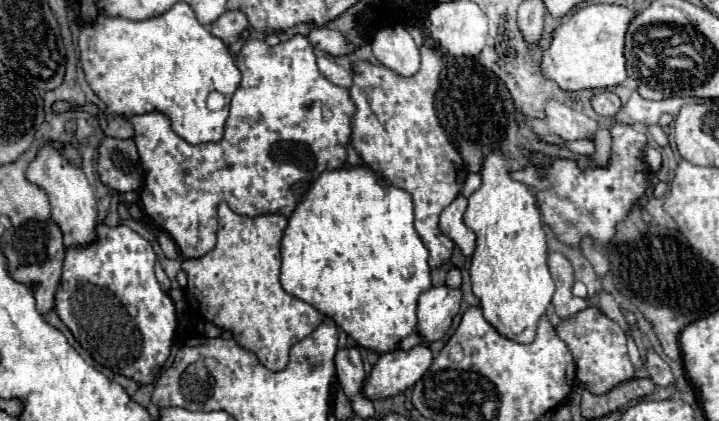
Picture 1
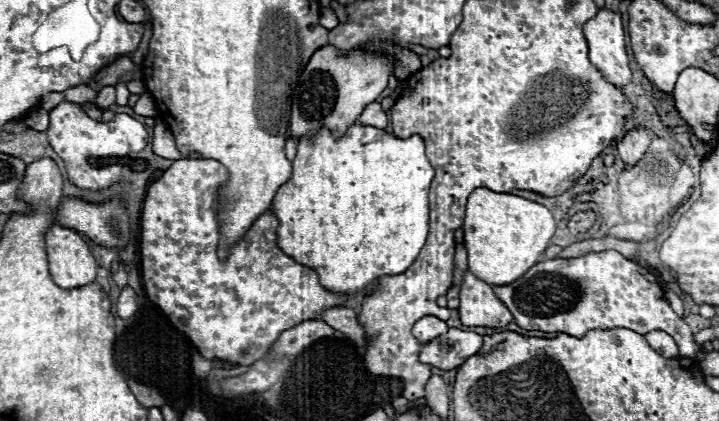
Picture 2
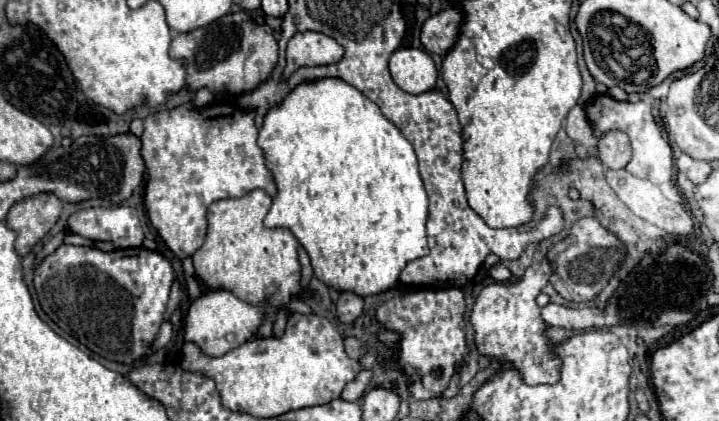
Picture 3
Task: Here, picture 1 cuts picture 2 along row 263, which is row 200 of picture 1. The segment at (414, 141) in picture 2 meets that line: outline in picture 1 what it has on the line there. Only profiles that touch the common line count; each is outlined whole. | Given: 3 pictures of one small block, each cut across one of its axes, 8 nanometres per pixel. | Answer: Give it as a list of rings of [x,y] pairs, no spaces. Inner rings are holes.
[[[360,164],[360,166],[348,166],[348,168],[338,168],[338,170],[332,170],[332,172],[322,172],[316,180],[308,182],[306,184],[306,192],[300,196],[298,204],[296,204],[296,210],[292,212],[292,216],[288,218],[288,226],[284,230],[284,236],[282,236],[282,274],[280,274],[280,284],[282,288],[312,304],[314,308],[318,308],[324,316],[332,318],[358,346],[364,346],[364,348],[372,348],[376,352],[390,352],[396,348],[396,342],[404,336],[408,336],[410,332],[416,330],[416,304],[418,304],[418,296],[428,290],[432,286],[432,280],[430,280],[430,266],[428,266],[428,248],[422,244],[418,232],[414,230],[414,202],[412,202],[412,196],[402,190],[402,188],[396,188],[396,186],[390,186],[384,182],[382,176],[378,176],[370,166],[366,164]]]

